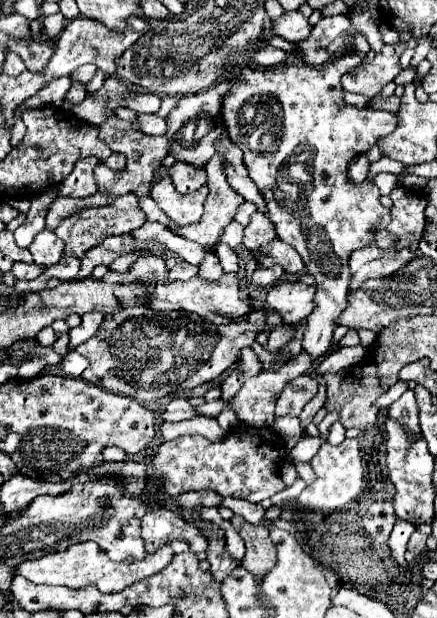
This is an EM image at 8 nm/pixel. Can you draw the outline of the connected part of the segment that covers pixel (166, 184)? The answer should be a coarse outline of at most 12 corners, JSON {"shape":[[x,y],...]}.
{"shape":[[170,177],[154,183],[152,199],[176,225],[196,223],[208,187],[180,195]]}

